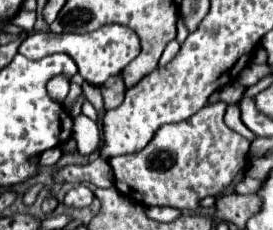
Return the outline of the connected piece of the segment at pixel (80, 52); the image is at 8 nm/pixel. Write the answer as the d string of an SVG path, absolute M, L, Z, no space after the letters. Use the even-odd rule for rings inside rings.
M110 24L110 26L102 26L100 30L90 32L90 34L34 32L20 44L18 52L30 60L40 60L54 52L68 54L76 62L78 72L86 82L90 82L94 86L102 86L110 76L120 74L124 70L124 66L128 66L140 54L140 40L138 40L138 34L134 30L130 30L128 26Z

